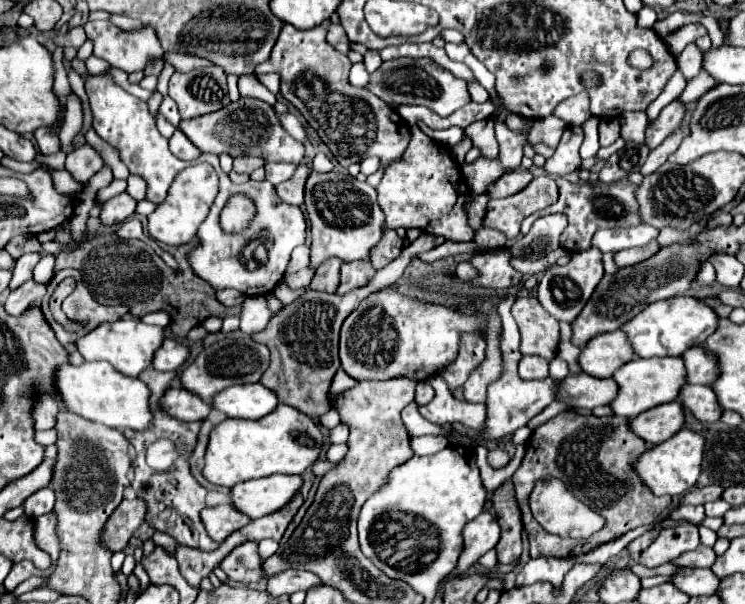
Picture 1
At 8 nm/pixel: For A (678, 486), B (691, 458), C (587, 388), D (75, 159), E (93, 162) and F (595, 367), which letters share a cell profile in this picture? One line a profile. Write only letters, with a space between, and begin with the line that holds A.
A B
C
D E
F

